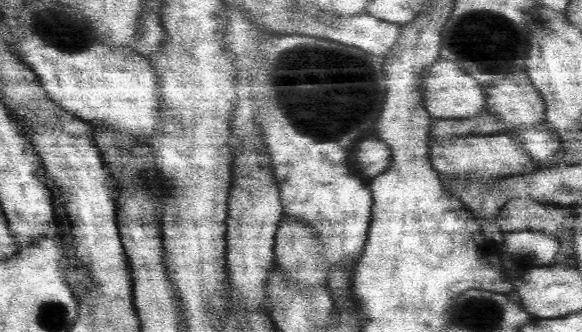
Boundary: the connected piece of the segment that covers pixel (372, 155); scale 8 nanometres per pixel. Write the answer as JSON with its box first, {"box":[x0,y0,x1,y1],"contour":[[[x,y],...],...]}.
{"box":[355,137,393,179],"contour":[[[379,137],[367,139],[357,145],[355,151],[355,161],[361,173],[365,174],[367,179],[372,179],[379,174],[387,173],[391,167],[393,152],[383,140]]]}

